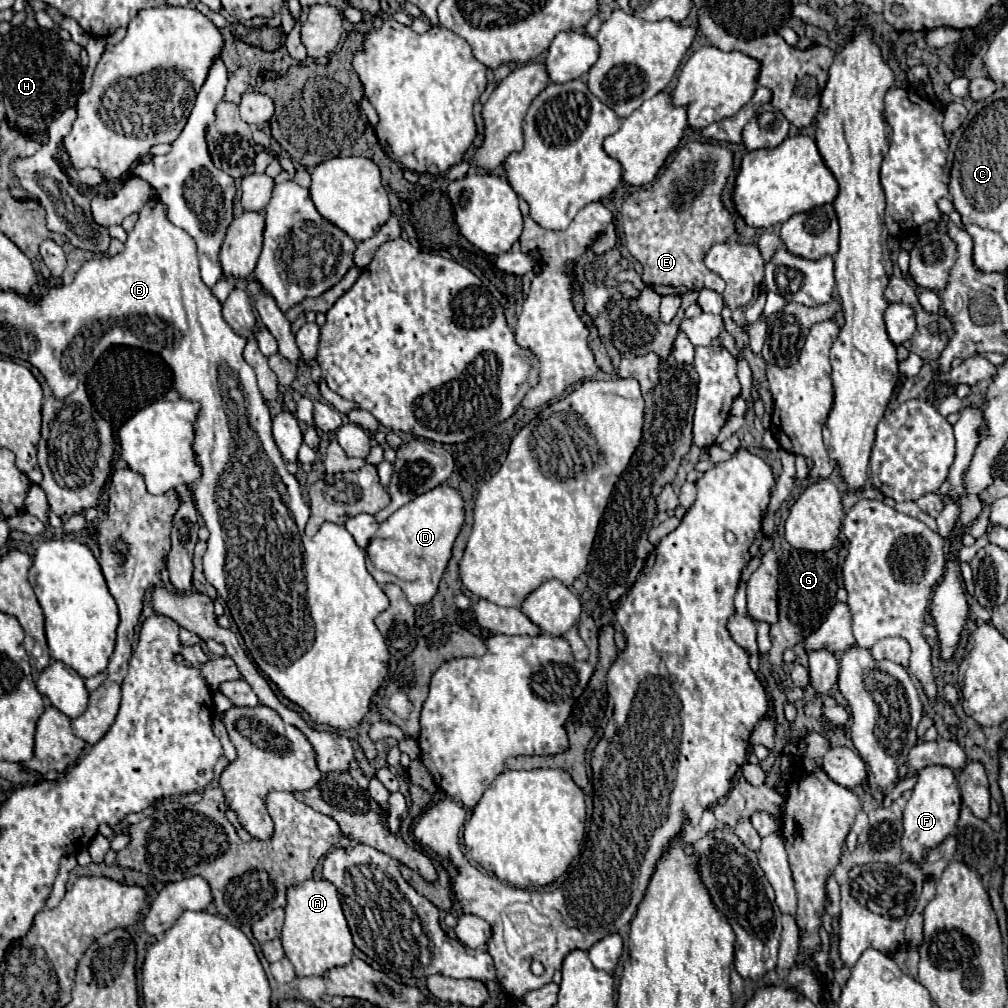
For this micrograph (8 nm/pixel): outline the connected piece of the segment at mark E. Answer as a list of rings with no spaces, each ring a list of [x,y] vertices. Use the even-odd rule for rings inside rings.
[[[696,140],[686,142],[674,154],[674,160],[668,162],[664,172],[652,184],[638,188],[624,198],[620,214],[626,234],[626,246],[630,254],[644,266],[644,274],[642,274],[644,284],[654,292],[658,292],[660,296],[664,294],[682,296],[690,290],[702,290],[702,288],[722,292],[726,288],[726,282],[716,272],[706,268],[704,256],[714,244],[726,242],[736,232],[734,216],[722,204],[722,192],[726,188],[732,170],[734,170],[734,154],[726,146],[718,142],[696,142]]]

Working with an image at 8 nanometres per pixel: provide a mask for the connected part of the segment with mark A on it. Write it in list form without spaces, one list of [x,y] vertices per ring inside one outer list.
[[[306,880],[288,890],[286,922],[282,928],[282,946],[292,962],[296,976],[322,976],[332,968],[346,966],[354,956],[354,942],[344,918],[338,892],[332,882]]]

